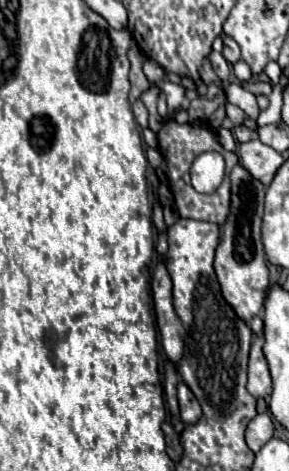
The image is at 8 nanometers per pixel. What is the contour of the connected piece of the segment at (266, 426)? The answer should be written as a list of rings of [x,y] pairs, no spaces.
[[[261,413],[257,415],[255,419],[251,419],[249,427],[247,427],[247,433],[245,433],[245,439],[247,439],[247,445],[257,453],[263,443],[267,443],[267,439],[273,437],[273,421],[269,417],[269,413]]]

